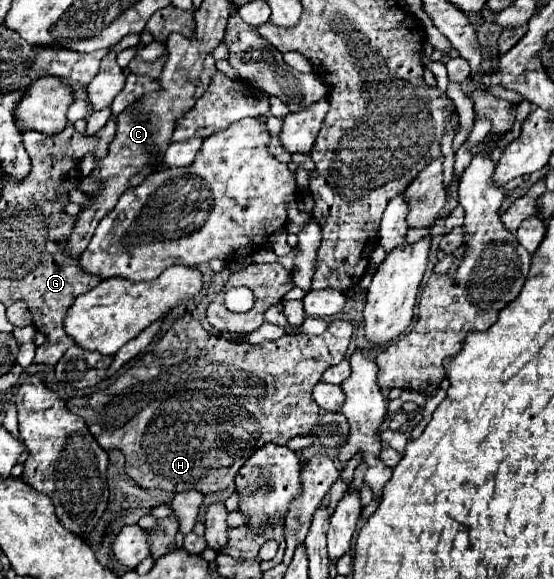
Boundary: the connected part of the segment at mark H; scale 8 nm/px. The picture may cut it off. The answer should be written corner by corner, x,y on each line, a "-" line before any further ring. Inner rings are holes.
190,313
185,314
177,323
173,323
173,327
169,329
169,333
155,345
153,353
145,353
143,357
135,359
131,363
131,367
115,381
111,383
107,389
95,391
85,405
81,407
81,397
79,399
71,399
67,401
67,409
79,417
85,419
91,435
95,437
95,441
105,449
121,449
125,455
125,473
143,489
163,489
163,491
171,491
171,493
179,493
179,491
189,491
189,489
197,489
201,493
213,493
213,491
221,491
227,489
233,481
235,475
239,471
239,467
243,465
243,461
247,461
247,457
251,457
251,453
255,453
255,449
263,447
265,443
275,443
275,445
285,445
289,439
297,437
297,435
309,435
313,431
313,427
319,421
319,405
315,405
311,391
313,387
319,383
323,371
331,365
337,365
339,361
345,359
349,341
353,335
353,327
349,321
333,321
329,323
327,331
319,337
311,337
305,333
295,333
295,335
283,335
277,341
263,341
259,345
251,345
251,343
239,343
239,341
227,341
223,337
213,337
202,327
201,323
193,318

